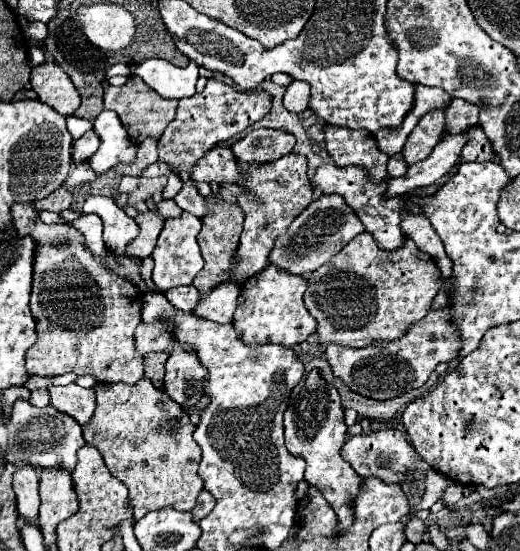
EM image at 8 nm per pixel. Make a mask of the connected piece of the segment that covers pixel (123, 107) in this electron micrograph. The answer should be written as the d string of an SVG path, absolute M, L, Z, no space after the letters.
M131 75L123 87L111 87L109 85L105 89L105 109L111 109L111 111L115 111L119 115L123 127L129 133L129 139L135 145L139 145L147 137L151 137L151 139L159 139L161 137L161 133L167 127L167 123L175 117L177 101L175 99L159 97L157 91L149 89L145 81L141 81L141 79Z

